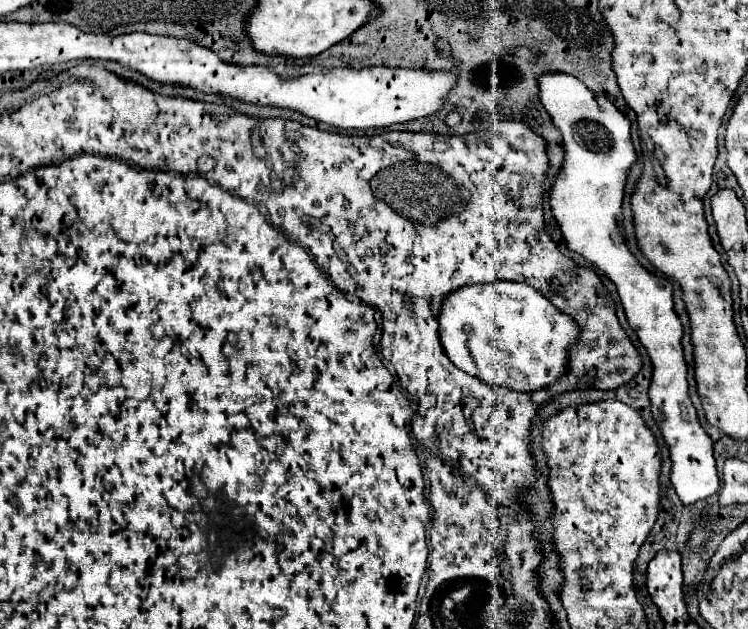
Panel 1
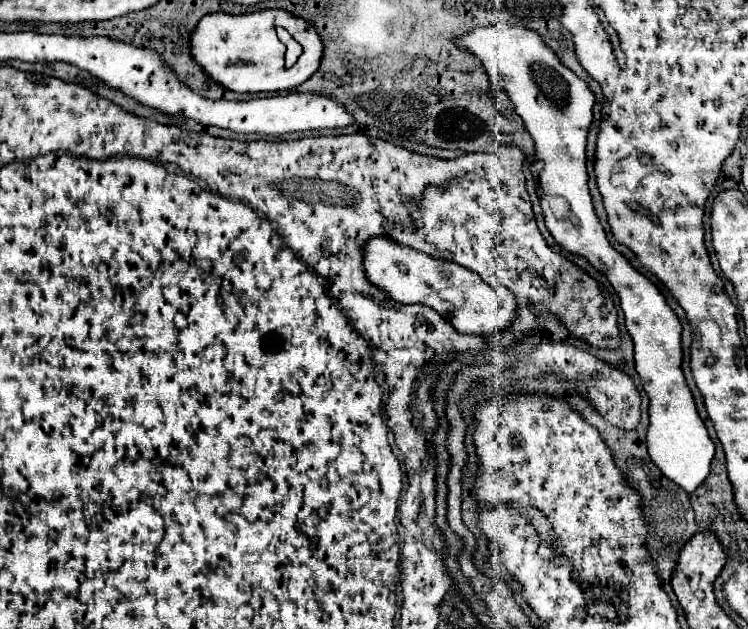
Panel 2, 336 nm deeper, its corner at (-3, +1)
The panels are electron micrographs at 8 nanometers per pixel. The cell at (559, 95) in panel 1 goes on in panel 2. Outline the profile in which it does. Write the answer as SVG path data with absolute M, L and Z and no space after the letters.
M498 22L486 28L472 28L464 36L458 36L454 44L482 62L492 88L508 94L516 114L534 138L536 160L544 162L538 176L538 198L546 216L546 228L562 250L584 256L616 290L620 308L624 310L626 330L634 342L636 372L650 396L650 426L646 432L648 454L666 478L686 492L694 492L710 474L714 442L698 416L692 392L680 368L682 326L678 316L666 304L660 290L610 246L594 212L586 174L586 134L592 124L594 106L592 90L560 62L538 32L526 26Z

